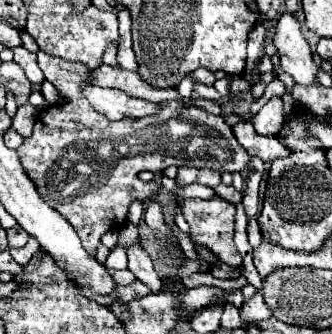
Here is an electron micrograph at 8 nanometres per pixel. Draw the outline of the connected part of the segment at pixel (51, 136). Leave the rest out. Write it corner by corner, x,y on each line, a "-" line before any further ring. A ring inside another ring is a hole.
37,51
39,67
43,69
45,79
53,83
67,101
61,107
49,107
39,113
33,135
23,139
17,153
41,199
73,225
87,253
95,255
105,231
123,227
133,201
143,203
161,193
159,183
145,183
137,177
141,171
147,169
159,173
169,165
187,165
233,173
247,167
249,155
237,143
223,117
171,101
153,117
109,121
95,113
81,93
81,85
89,83
89,69
73,61
63,61
61,57
45,55
47,53
-
77,69
83,69
83,73
77,73
-
179,125
181,133
177,131

